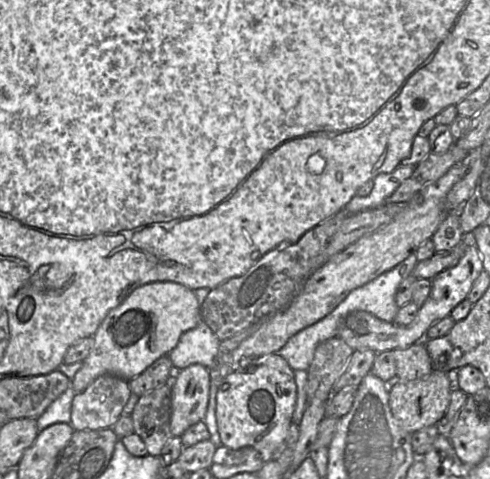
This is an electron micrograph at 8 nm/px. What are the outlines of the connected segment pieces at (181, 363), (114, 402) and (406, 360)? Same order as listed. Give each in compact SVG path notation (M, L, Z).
M201 321L195 328L183 333L175 348L168 354L173 366L182 370L192 364L208 368L218 352L220 340Z
M120 376L97 377L84 391L75 394L71 426L76 431L113 428L131 393L128 380Z
M425 340L393 351L396 361L397 380L412 381L421 379L433 370Z

